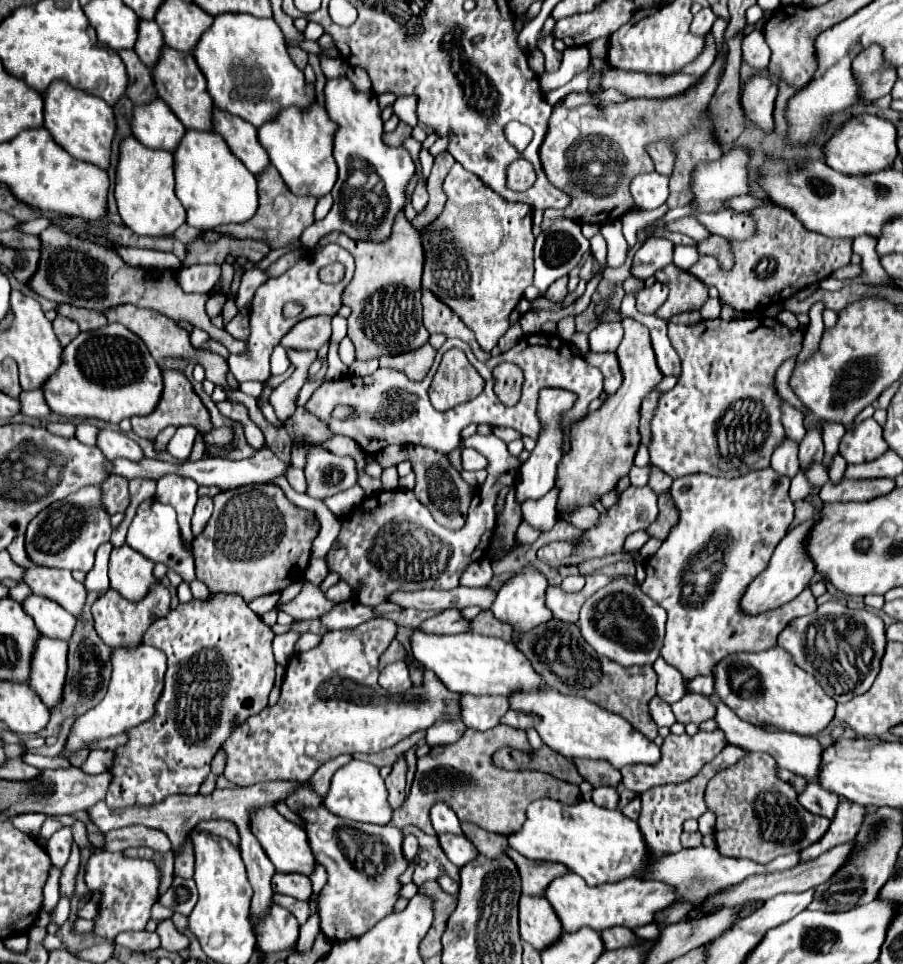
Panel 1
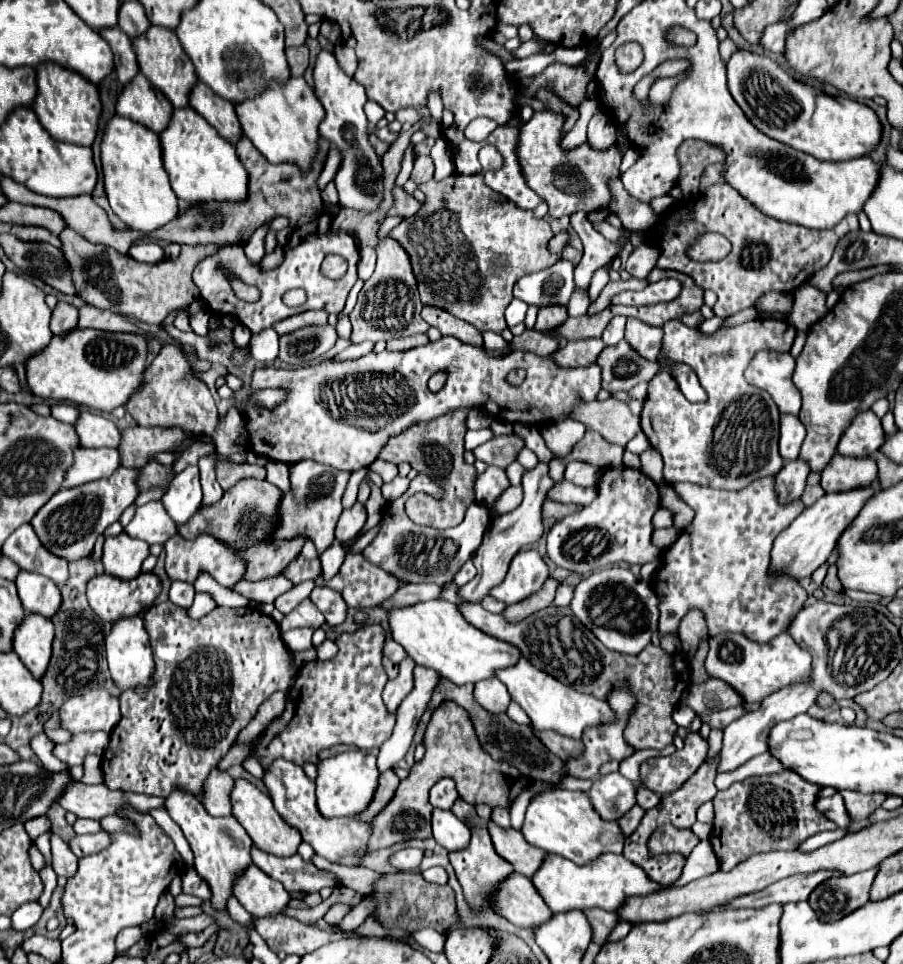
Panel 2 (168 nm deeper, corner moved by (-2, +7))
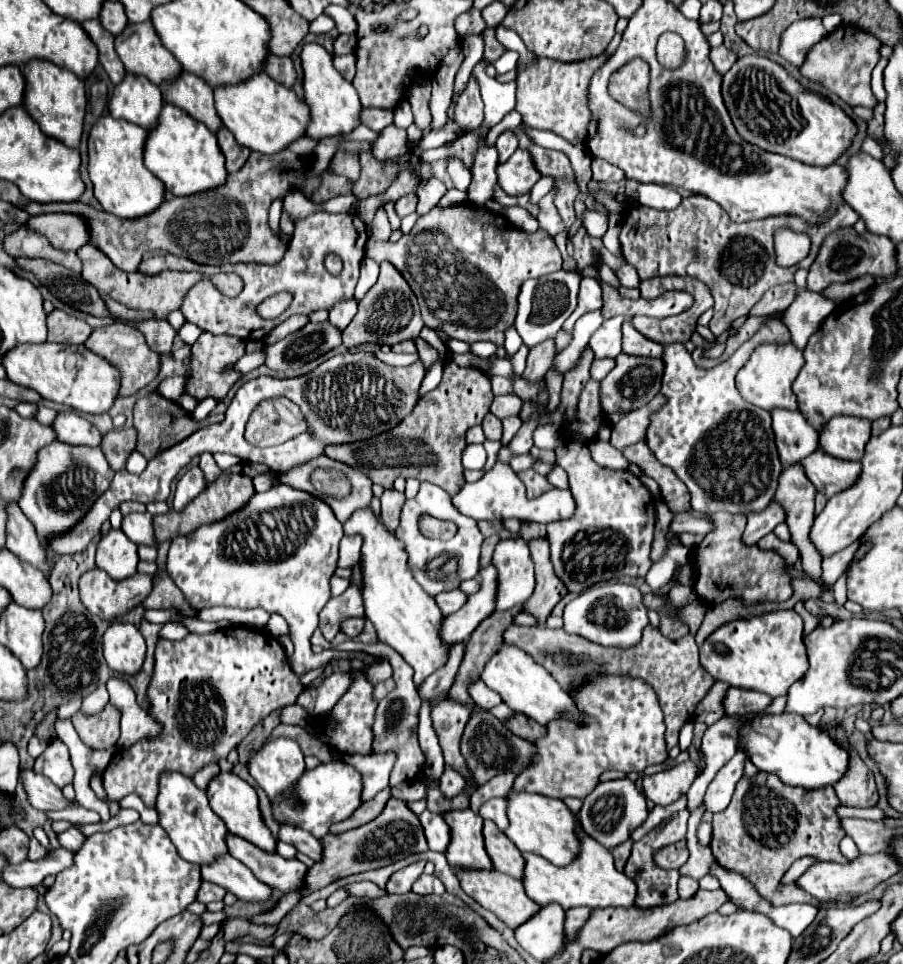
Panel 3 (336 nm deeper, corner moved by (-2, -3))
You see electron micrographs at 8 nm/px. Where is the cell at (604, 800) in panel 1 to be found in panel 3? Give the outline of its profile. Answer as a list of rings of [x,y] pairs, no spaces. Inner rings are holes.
[[[624,778],[624,780],[602,782],[584,798],[584,806],[580,810],[580,824],[590,838],[600,842],[604,848],[612,850],[622,842],[626,842],[630,834],[646,820],[646,816],[648,808],[644,794],[636,788],[632,780]]]

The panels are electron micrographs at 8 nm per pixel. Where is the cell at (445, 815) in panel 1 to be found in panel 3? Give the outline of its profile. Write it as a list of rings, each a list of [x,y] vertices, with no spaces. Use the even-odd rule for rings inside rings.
[[[444,766],[444,774],[440,776],[440,790],[444,792],[444,796],[446,796],[446,798],[456,796],[456,794],[462,790],[462,786],[466,786],[464,776],[462,776],[456,768]]]

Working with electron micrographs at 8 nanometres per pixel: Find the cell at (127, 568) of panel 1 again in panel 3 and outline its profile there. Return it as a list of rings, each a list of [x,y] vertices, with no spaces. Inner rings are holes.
[[[110,528],[110,532],[104,534],[98,542],[96,566],[118,580],[136,574],[136,564],[138,548],[134,546],[134,542],[130,542],[120,530]]]

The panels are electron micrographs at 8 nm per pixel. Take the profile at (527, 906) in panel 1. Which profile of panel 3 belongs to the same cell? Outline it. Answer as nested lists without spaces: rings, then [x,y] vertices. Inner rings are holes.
[[[454,868],[462,890],[472,896],[480,906],[488,908],[490,912],[494,912],[508,928],[518,928],[522,922],[526,922],[528,918],[532,918],[534,912],[538,912],[538,904],[534,904],[526,892],[520,880],[510,878],[508,874],[496,872],[496,870],[466,870],[466,868]]]

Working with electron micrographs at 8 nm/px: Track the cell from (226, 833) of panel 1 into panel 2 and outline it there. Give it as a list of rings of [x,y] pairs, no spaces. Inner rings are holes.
[[[212,768],[210,776],[206,778],[204,798],[202,798],[202,804],[210,816],[232,816],[230,812],[230,788],[232,786],[234,786],[234,780],[226,772]]]

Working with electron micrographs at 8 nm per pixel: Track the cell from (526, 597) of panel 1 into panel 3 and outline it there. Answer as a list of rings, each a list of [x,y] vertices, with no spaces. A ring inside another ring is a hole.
[[[504,538],[496,544],[492,564],[498,574],[496,608],[510,610],[522,606],[534,592],[534,562],[528,544],[518,538]]]

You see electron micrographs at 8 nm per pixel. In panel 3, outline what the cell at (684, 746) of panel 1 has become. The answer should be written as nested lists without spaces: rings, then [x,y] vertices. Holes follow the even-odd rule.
[[[686,760],[672,770],[666,770],[654,776],[644,776],[642,790],[646,798],[652,800],[654,804],[668,806],[690,790],[696,774],[698,774],[696,764],[692,760]]]

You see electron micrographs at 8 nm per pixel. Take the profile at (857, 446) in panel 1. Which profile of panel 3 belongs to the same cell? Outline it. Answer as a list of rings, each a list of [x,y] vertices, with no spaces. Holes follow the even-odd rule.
[[[836,416],[820,430],[820,450],[840,460],[860,460],[870,440],[870,422],[854,416]]]

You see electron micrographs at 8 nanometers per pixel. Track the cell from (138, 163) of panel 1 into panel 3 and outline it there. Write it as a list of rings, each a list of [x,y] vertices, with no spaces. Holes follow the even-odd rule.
[[[110,114],[102,116],[92,128],[88,136],[88,176],[94,186],[94,198],[100,202],[102,210],[114,214],[118,218],[140,218],[154,212],[164,200],[164,184],[144,166],[142,148],[146,142],[146,130],[134,126],[126,120],[116,120]]]

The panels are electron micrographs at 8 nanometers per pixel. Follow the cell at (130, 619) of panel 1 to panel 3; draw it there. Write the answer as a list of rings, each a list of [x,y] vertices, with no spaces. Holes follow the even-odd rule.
[[[100,568],[80,578],[80,600],[92,614],[112,620],[138,606],[152,590],[152,576],[136,572],[132,578],[114,580]]]

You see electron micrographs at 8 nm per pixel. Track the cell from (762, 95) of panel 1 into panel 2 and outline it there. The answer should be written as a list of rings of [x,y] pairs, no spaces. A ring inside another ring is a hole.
[[[738,50],[728,62],[728,88],[746,118],[766,136],[802,150],[818,160],[846,162],[878,148],[882,122],[876,112],[850,98],[828,96],[796,82],[772,58]]]

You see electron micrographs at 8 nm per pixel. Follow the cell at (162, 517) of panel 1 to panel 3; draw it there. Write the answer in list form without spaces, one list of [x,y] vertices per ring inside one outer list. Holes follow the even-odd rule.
[[[126,514],[122,518],[122,528],[120,528],[132,542],[136,544],[146,544],[146,546],[156,546],[154,542],[154,530],[152,530],[152,514]]]

